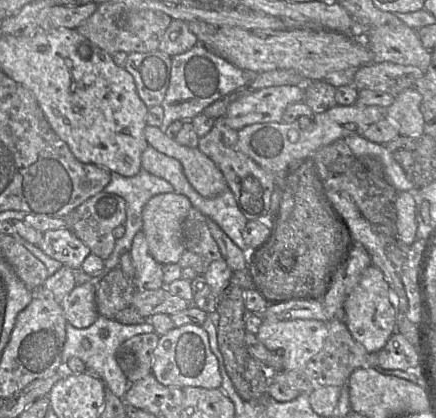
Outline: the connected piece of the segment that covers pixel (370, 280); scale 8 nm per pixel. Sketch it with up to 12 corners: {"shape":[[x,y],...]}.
{"shape":[[371,264],[343,304],[367,352],[396,331],[395,298]]}

